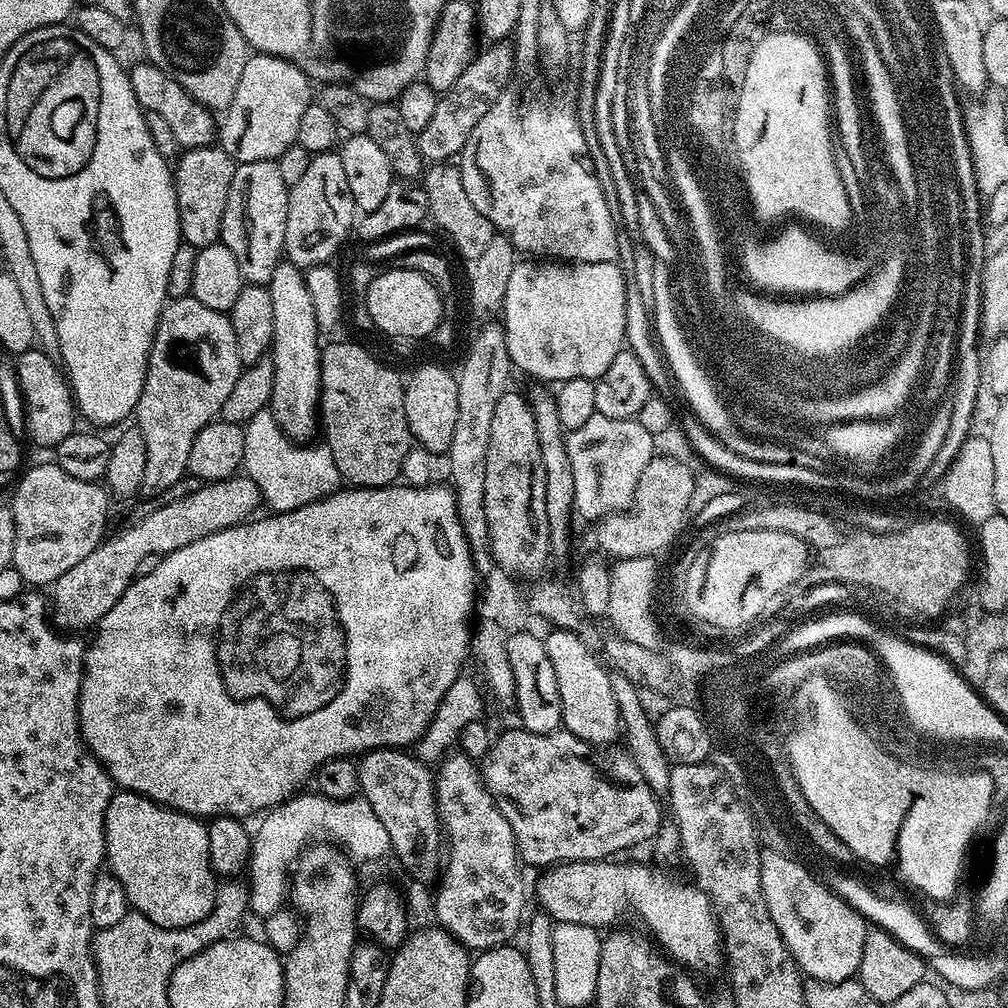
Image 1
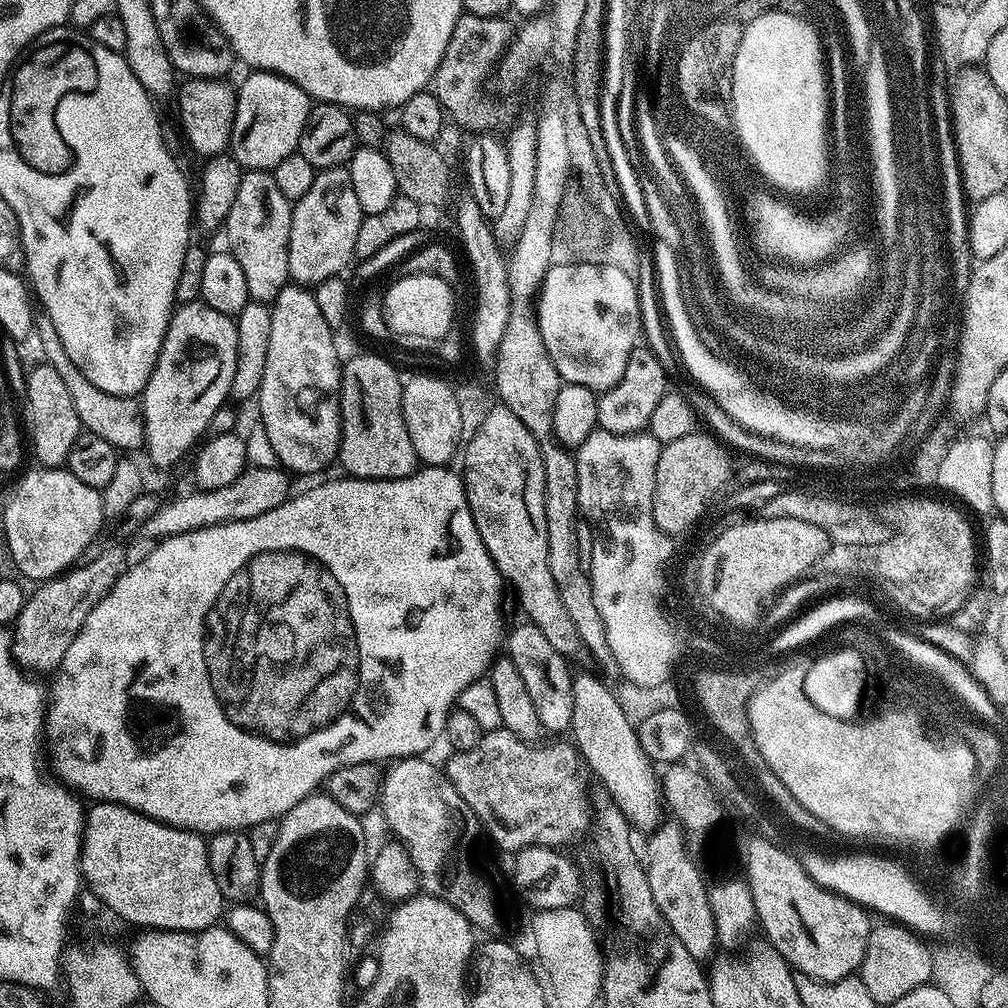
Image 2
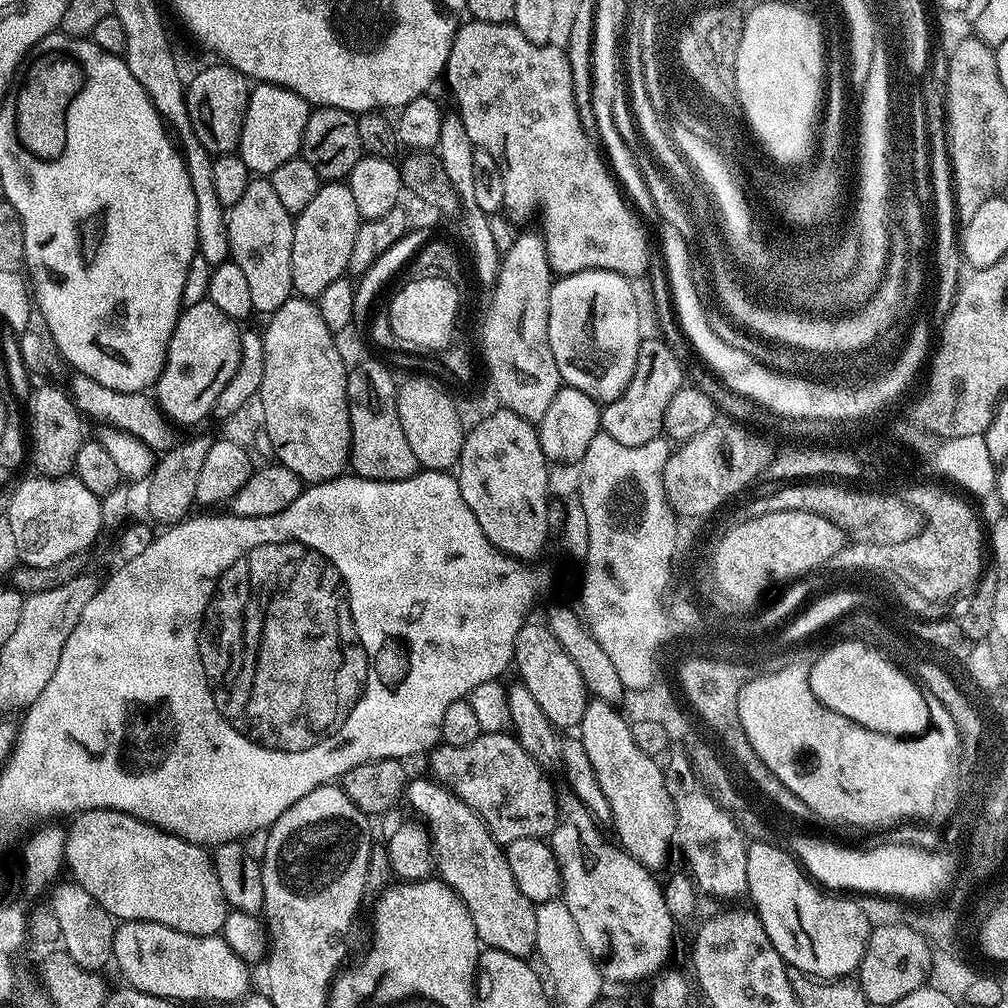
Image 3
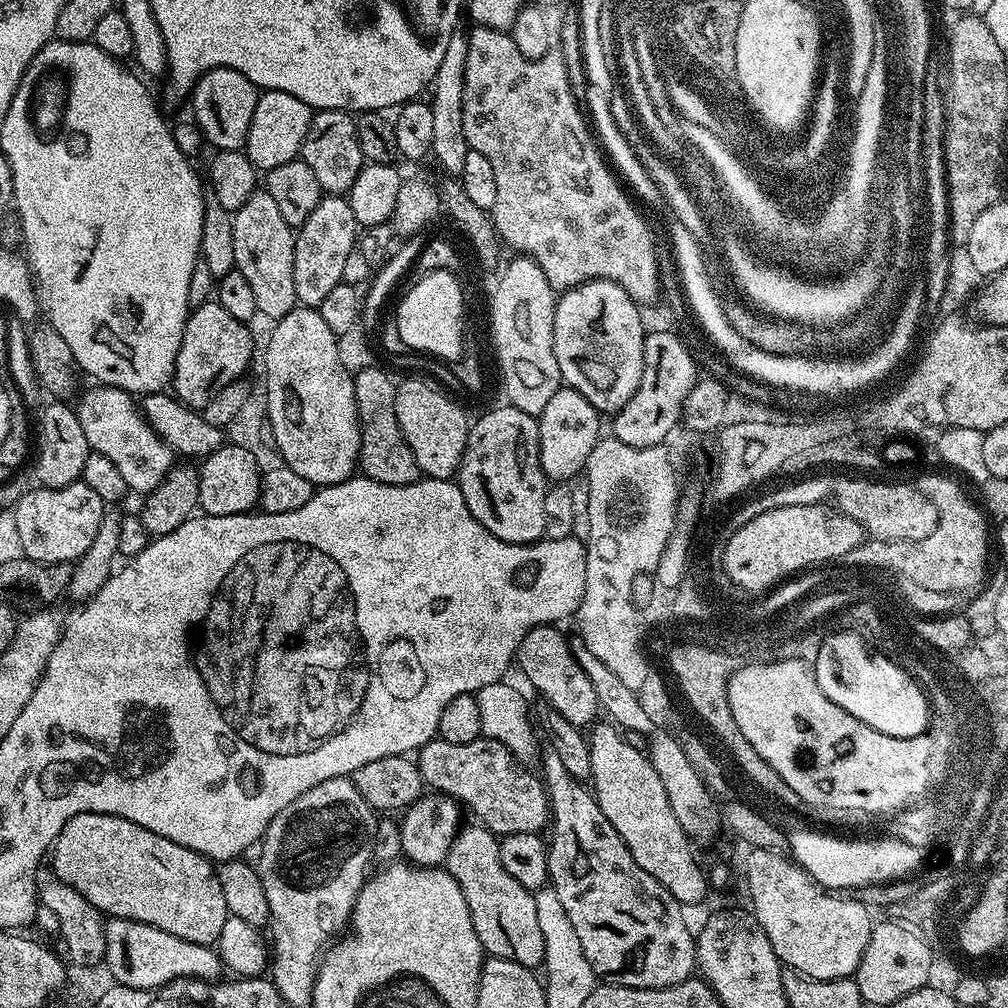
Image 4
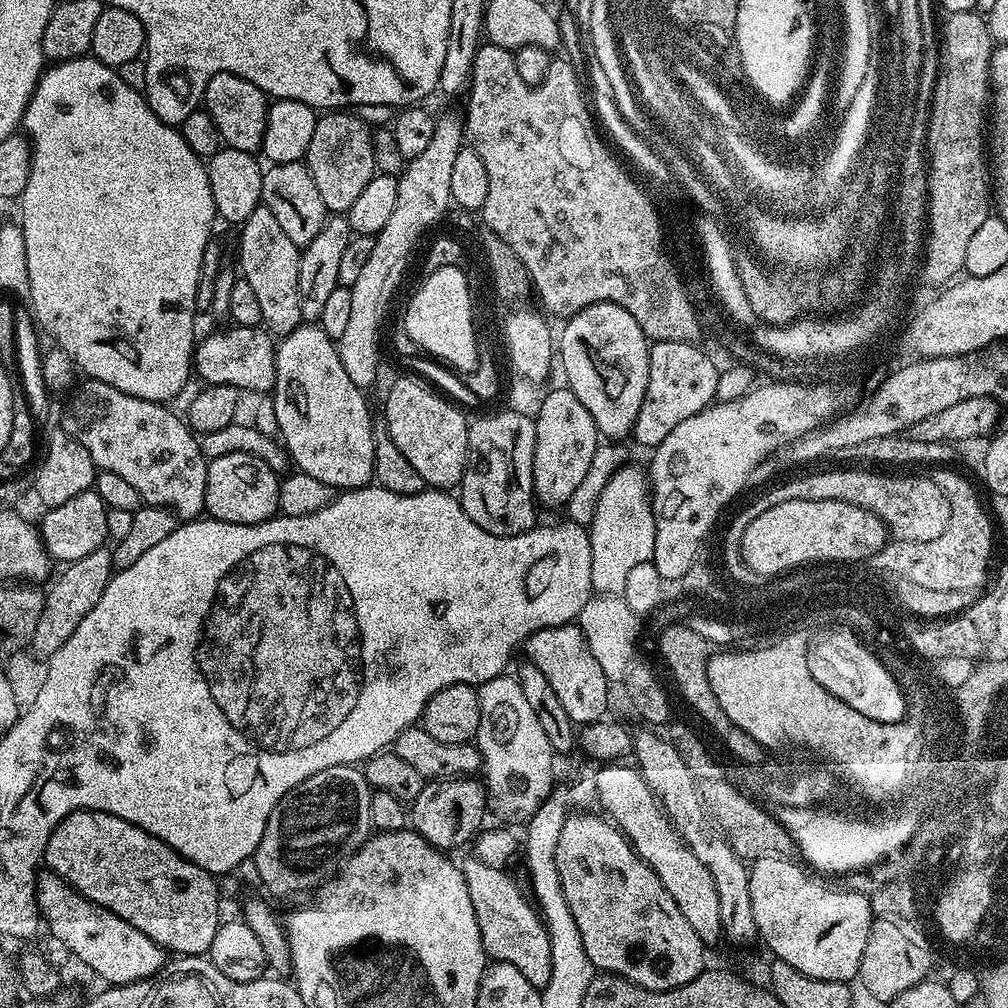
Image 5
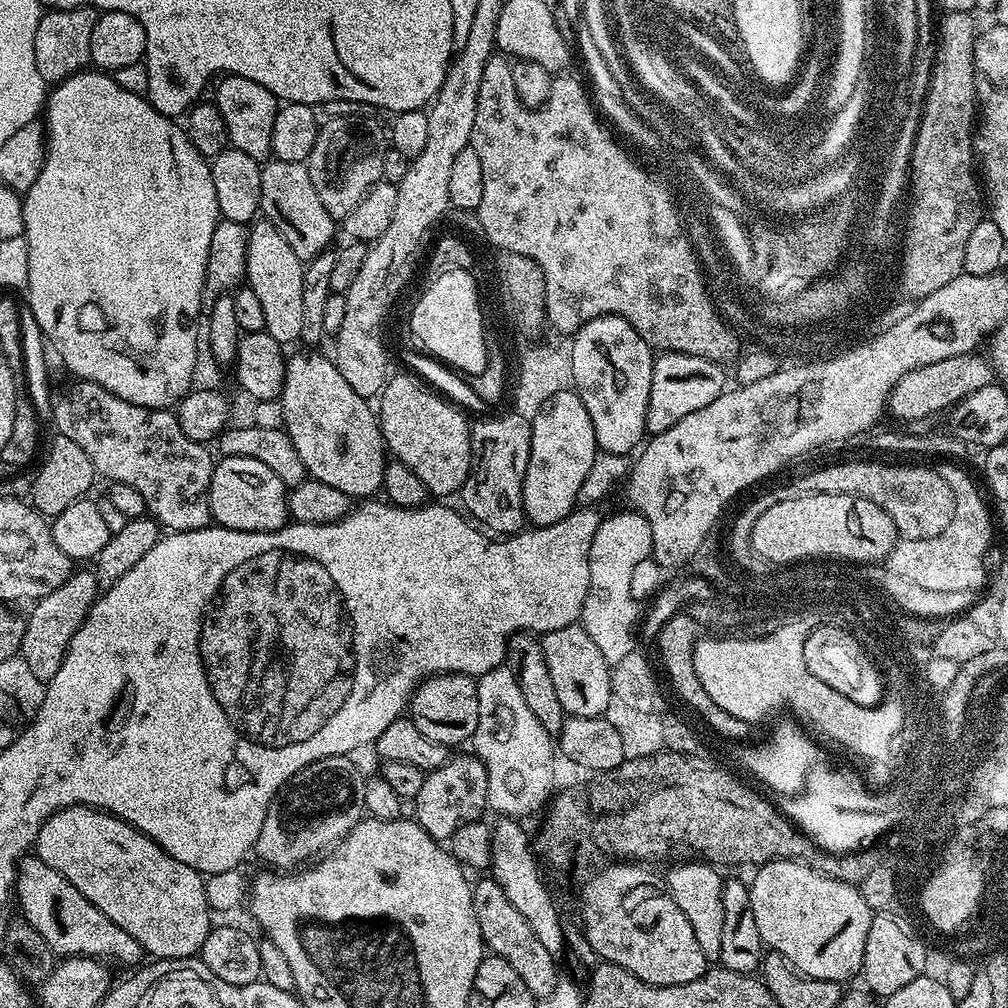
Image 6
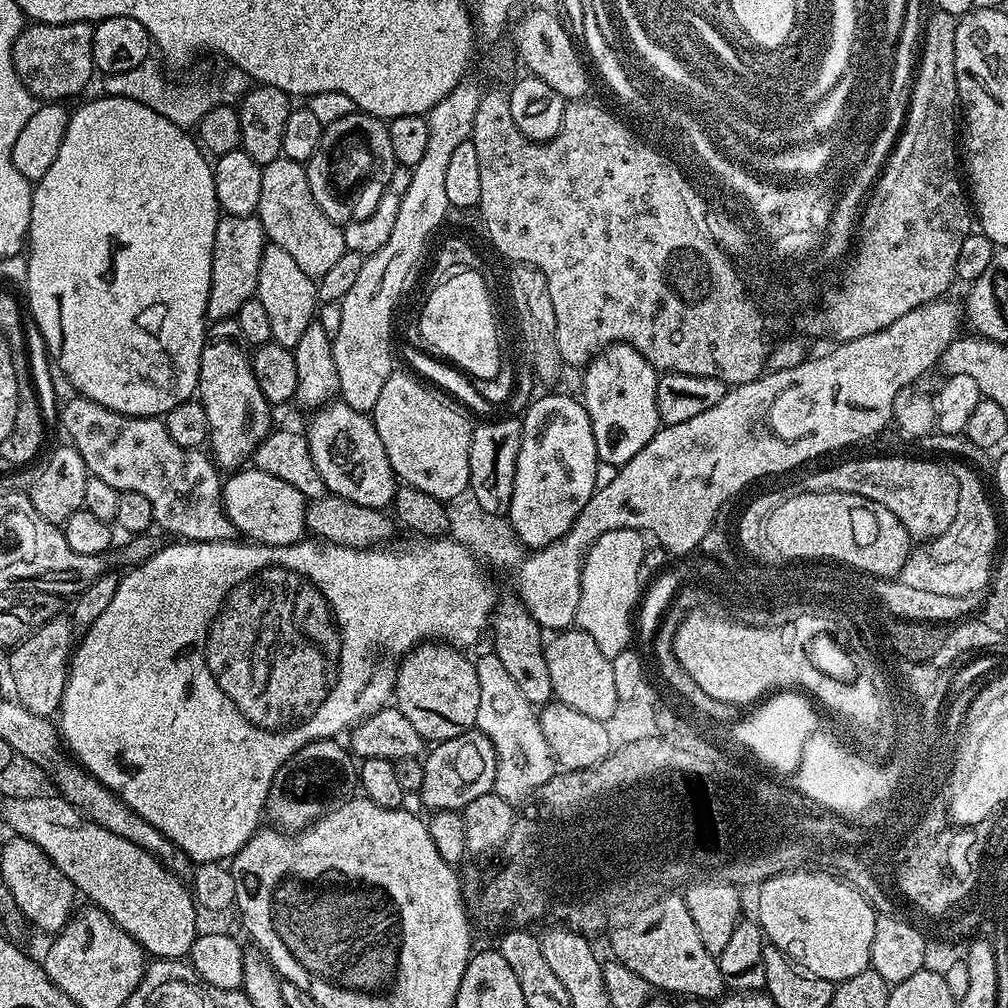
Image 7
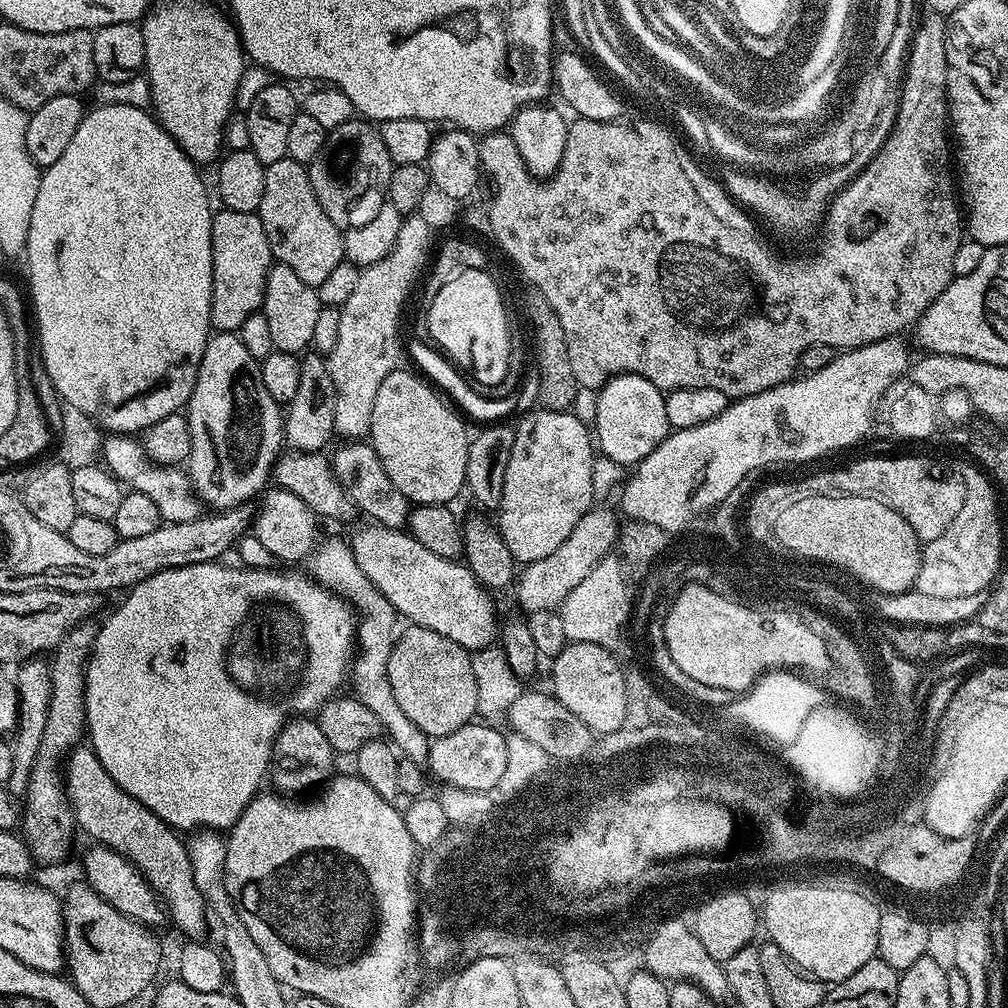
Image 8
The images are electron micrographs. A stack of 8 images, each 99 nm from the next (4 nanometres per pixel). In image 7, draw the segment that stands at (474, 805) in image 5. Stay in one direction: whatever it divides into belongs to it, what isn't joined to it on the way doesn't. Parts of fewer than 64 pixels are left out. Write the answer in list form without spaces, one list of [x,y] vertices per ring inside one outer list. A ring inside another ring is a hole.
[[[478,730],[458,734],[458,738],[439,741],[432,753],[423,757],[424,773],[418,799],[428,810],[438,812],[460,812],[474,798],[493,791],[496,786],[496,751],[494,742]]]

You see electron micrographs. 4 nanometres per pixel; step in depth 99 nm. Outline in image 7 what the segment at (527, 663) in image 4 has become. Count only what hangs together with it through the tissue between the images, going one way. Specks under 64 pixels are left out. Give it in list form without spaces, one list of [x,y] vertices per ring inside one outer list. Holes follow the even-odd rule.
[[[575,626],[557,631],[553,636],[556,637],[553,640],[551,637],[544,646],[553,697],[561,704],[579,710],[581,714],[590,714],[590,718],[608,721],[617,713],[619,702],[618,691],[614,688],[614,670],[610,657],[598,650],[598,645],[594,638],[590,638],[590,634]]]

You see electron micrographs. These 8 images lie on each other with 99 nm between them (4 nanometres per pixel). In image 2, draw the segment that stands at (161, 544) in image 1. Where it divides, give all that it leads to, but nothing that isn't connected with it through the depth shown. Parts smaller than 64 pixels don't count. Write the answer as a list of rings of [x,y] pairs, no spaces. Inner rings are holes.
[[[277,467],[245,468],[242,475],[234,478],[230,486],[218,486],[218,490],[192,490],[189,496],[180,496],[177,500],[169,499],[147,520],[142,532],[153,538],[167,538],[186,534],[190,530],[202,530],[219,524],[229,524],[232,520],[249,520],[258,518],[258,514],[266,514],[266,510],[274,510],[290,499],[288,492],[289,477]],[[113,550],[98,554],[94,562],[81,563],[71,570],[55,576],[53,580],[43,581],[31,589],[24,601],[20,616],[14,621],[12,651],[25,669],[38,668],[42,672],[51,673],[60,667],[66,650],[70,650],[70,642],[82,630],[82,622],[86,622],[86,614],[98,606],[100,599],[110,591],[117,578],[124,573],[126,563],[123,551]]]

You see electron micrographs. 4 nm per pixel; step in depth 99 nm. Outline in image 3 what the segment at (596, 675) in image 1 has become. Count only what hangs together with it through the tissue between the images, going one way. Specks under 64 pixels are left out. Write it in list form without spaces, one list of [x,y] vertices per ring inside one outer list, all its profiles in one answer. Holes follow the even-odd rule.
[[[589,699],[578,738],[586,746],[590,766],[598,774],[598,786],[606,794],[612,811],[611,823],[620,835],[619,847],[649,870],[657,870],[668,860],[668,848],[675,834],[675,806],[666,792],[664,769],[635,744],[632,725],[606,700]]]

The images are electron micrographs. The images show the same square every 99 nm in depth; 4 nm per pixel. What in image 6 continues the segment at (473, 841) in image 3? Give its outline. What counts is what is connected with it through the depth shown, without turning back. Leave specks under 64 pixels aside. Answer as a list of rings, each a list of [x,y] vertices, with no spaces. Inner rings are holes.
[[[491,878],[475,881],[472,884],[472,901],[485,949],[493,956],[506,958],[506,962],[514,966],[518,978],[526,982],[526,990],[530,990],[532,996],[543,998],[554,994],[554,986],[562,978],[562,972],[556,969],[557,957],[552,956],[542,942],[538,942],[538,934],[534,934],[530,922],[518,914],[514,902],[506,898],[502,886],[498,886],[498,882]]]

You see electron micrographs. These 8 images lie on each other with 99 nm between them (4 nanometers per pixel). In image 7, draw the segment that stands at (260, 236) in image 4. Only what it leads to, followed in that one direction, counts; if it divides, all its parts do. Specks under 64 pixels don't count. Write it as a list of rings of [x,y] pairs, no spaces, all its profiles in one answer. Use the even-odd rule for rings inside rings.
[[[269,243],[262,254],[258,270],[258,286],[255,299],[262,302],[270,322],[270,334],[273,341],[283,348],[293,348],[302,338],[306,326],[310,326],[318,316],[317,281],[295,264],[294,258],[282,250],[282,246]]]

